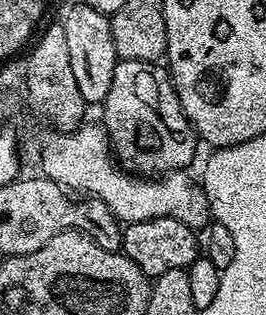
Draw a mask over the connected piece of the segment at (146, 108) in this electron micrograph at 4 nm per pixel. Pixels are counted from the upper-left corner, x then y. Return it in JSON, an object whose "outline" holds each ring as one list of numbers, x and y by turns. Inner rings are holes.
{"outline":[[120,60,113,71,113,83,109,87,109,95,105,95,101,112,101,124,107,133,111,152,122,169,128,173,154,179,165,173,175,173,178,169,187,169,195,157,195,128,181,107,170,72,162,64,153,61]]}

